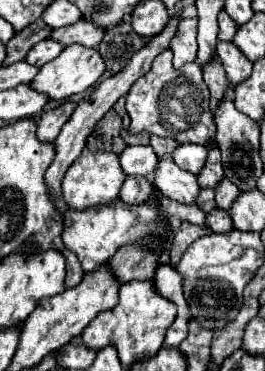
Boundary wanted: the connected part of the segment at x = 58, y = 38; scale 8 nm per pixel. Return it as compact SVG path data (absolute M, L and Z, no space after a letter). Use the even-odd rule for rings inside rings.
M79 20L77 24L53 30L49 34L49 40L55 40L55 42L59 42L63 46L81 44L81 46L87 46L87 48L95 48L101 42L103 34L105 34L105 30L103 28L95 28L93 22Z

